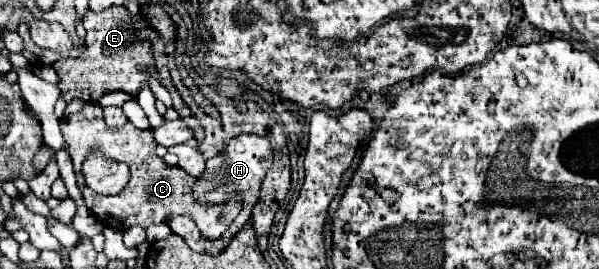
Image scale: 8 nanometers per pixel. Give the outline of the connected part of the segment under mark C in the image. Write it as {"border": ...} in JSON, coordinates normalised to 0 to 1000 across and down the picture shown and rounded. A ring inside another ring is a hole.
{"border":[[[142,387],[135,401],[135,416],[119,424],[112,446],[102,446],[102,491],[112,528],[119,595],[122,595],[129,684],[132,684],[132,706],[139,714],[142,766],[165,810],[165,825],[172,840],[209,862],[219,840],[249,848],[255,833],[279,825],[292,796],[306,796],[306,803],[319,803],[319,818],[329,833],[329,848],[336,855],[336,870],[346,892],[362,892],[372,877],[372,862],[382,848],[382,833],[396,810],[396,796],[406,773],[402,721],[392,721],[376,758],[332,758],[322,729],[322,691],[326,691],[329,662],[316,654],[299,617],[282,617],[272,587],[265,587],[259,572],[262,528],[259,528],[252,483],[232,483],[222,461],[209,461],[202,476],[179,476],[172,454],[172,409],[165,387]],[[152,543],[165,543],[172,558],[172,572],[189,595],[212,602],[212,617],[219,632],[219,662],[202,721],[172,729],[139,684],[135,610]],[[369,796],[376,796],[376,818],[362,818]]]}

